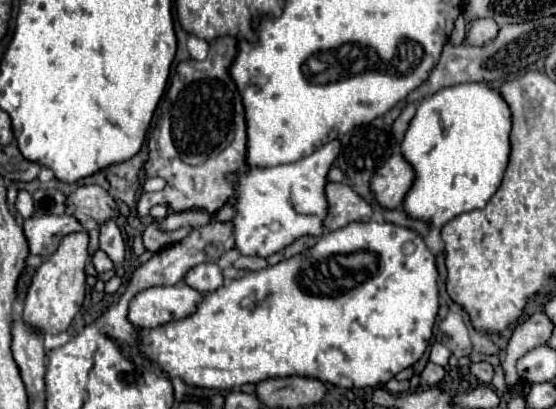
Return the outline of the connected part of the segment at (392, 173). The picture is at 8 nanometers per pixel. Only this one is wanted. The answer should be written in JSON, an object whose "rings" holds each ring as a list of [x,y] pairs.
{"rings":[[[392,154],[392,158],[388,158],[388,162],[384,162],[384,166],[380,166],[380,170],[376,170],[370,178],[370,190],[382,208],[394,210],[400,208],[406,192],[412,186],[412,180],[412,166],[402,154]]]}

